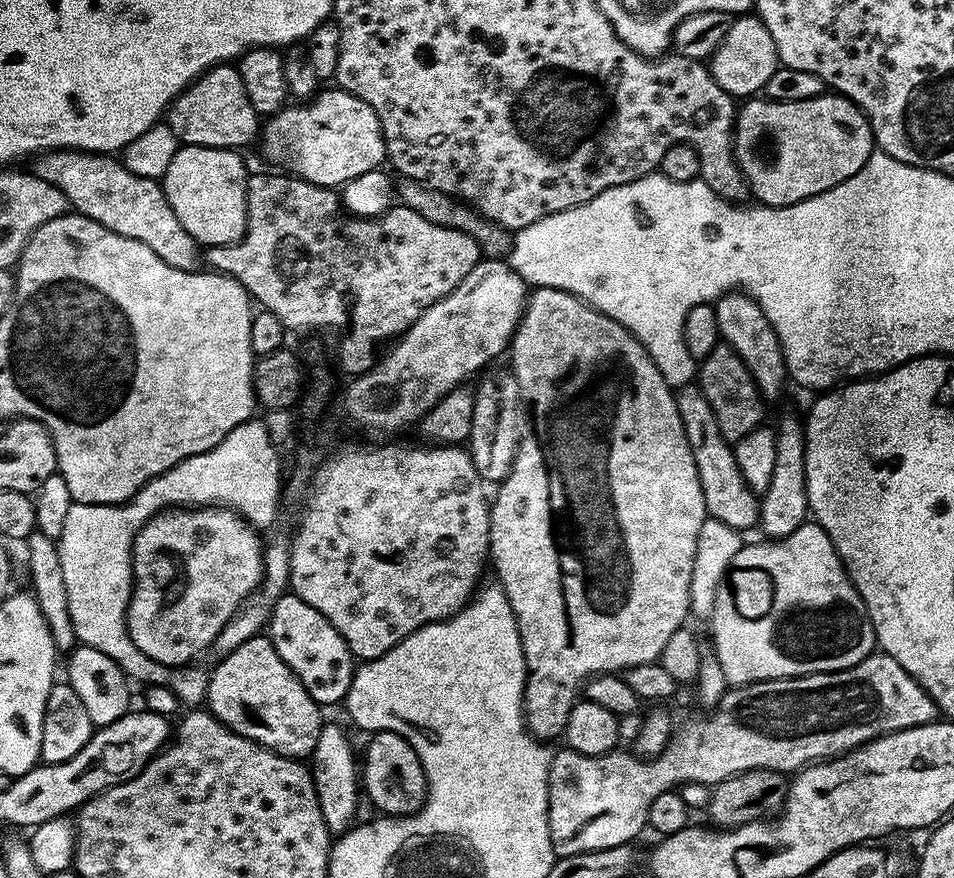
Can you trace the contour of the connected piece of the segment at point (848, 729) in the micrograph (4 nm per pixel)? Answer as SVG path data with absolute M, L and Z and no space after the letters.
M873 654L846 670L733 687L720 699L719 706L705 716L708 716L705 720L692 720L684 729L680 728L664 752L652 759L640 759L628 750L587 756L567 746L561 747L561 752L557 751L552 757L548 775L548 829L553 853L557 857L573 856L632 844L635 836L645 831L654 798L681 784L715 786L734 774L755 768L795 774L809 764L853 752L879 736L933 723L938 709L927 690L906 674L894 658Z

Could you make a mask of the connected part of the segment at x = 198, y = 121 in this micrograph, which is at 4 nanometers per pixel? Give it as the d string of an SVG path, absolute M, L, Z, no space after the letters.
M231 63L226 64L215 64L214 67L209 68L207 72L203 72L197 80L195 80L189 88L185 88L175 100L172 101L168 106L166 113L166 123L168 124L170 130L176 135L179 143L181 145L185 144L201 144L207 148L230 148L233 150L244 150L244 147L251 142L252 139L257 139L258 136L258 124L256 128L256 123L258 123L258 117L254 106L250 106L250 98L246 98L246 86L242 86L242 74L240 73L239 67L233 66Z

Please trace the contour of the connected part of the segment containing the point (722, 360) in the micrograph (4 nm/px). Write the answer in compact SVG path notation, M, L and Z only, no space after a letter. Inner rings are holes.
M718 343L705 360L699 361L700 380L698 387L704 393L706 402L710 402L716 424L720 427L722 438L735 442L746 438L750 430L761 427L764 416L765 401L760 395L757 386L746 362L726 343ZM764 403L764 404L763 404Z

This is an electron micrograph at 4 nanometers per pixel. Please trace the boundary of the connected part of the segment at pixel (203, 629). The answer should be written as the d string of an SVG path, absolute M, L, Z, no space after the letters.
M197 508L195 510L165 510L158 516L153 516L134 538L132 543L132 597L128 603L128 636L131 647L142 650L154 662L167 664L169 666L184 666L192 660L200 651L211 649L214 638L230 622L230 618L235 616L245 604L248 603L253 592L260 586L260 578L264 571L264 549L265 545L260 544L261 533L253 528L239 512L232 511L231 508Z

